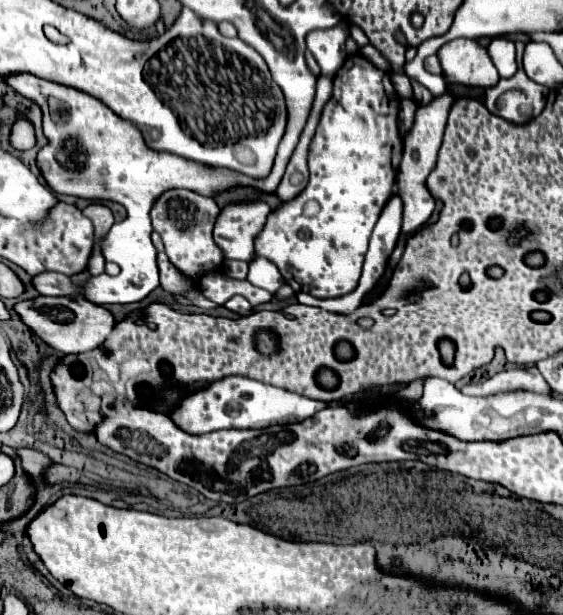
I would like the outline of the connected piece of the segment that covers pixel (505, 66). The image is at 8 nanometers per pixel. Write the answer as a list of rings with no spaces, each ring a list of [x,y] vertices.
[[[493,38],[493,42],[487,48],[501,78],[511,78],[517,72],[515,44],[509,38]]]

